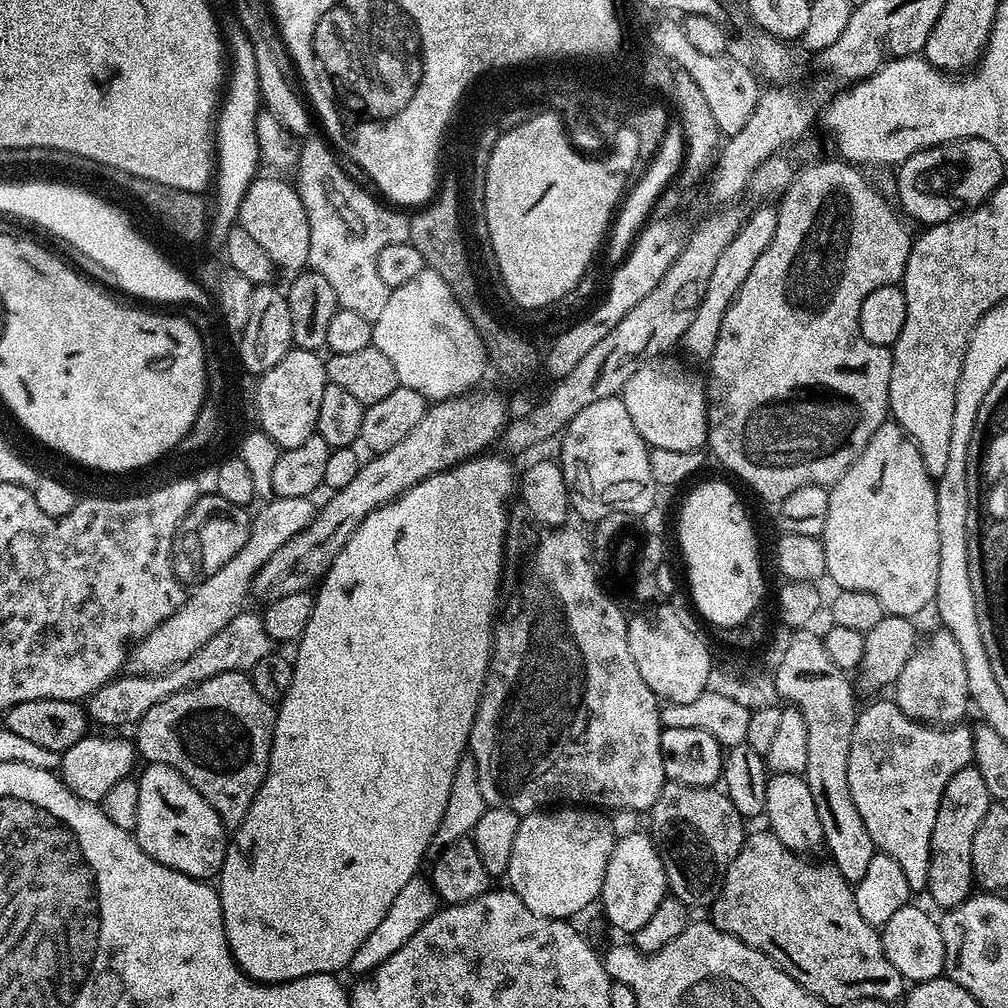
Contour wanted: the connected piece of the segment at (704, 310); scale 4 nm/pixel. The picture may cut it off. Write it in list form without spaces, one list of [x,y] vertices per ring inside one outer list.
[[[756,206],[753,212],[747,213],[743,226],[734,234],[734,242],[722,250],[722,258],[718,258],[718,266],[714,266],[714,274],[710,274],[710,286],[706,286],[706,298],[698,306],[694,314],[694,322],[686,330],[682,341],[685,348],[692,356],[697,356],[701,362],[712,359],[714,342],[718,342],[718,330],[722,330],[722,318],[730,306],[730,302],[738,294],[742,282],[746,282],[746,274],[750,274],[754,262],[762,255],[762,250],[770,246],[770,238],[774,238],[774,229],[778,227],[778,214],[772,206]]]

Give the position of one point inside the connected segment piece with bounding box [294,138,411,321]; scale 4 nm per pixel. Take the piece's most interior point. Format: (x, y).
(348, 228)

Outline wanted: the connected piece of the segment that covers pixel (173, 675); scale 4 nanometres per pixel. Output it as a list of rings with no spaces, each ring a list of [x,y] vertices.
[[[245,610],[239,612],[231,622],[226,622],[202,650],[194,650],[190,658],[178,662],[173,668],[167,668],[165,672],[159,672],[153,676],[134,676],[120,674],[102,685],[98,691],[93,692],[86,700],[86,711],[89,721],[93,725],[105,724],[105,729],[120,730],[123,724],[134,726],[150,710],[150,706],[158,706],[166,698],[170,698],[175,692],[181,692],[187,688],[193,688],[196,684],[206,682],[218,674],[227,672],[251,673],[252,668],[266,654],[274,651],[274,642],[270,634],[266,634],[264,617],[259,611]]]

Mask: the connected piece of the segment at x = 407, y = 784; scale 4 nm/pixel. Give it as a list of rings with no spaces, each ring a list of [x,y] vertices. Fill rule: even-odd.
[[[481,454],[481,455],[478,455],[478,456],[474,456],[474,457],[472,457],[472,459],[470,459],[470,460],[464,460],[464,461],[462,461],[462,463],[460,463],[460,464],[455,464],[455,466],[454,466],[454,467],[452,467],[452,468],[448,468],[448,469],[447,469],[447,470],[446,470],[446,471],[445,471],[445,472],[439,472],[439,473],[438,473],[438,474],[434,474],[434,475],[433,475],[433,476],[431,476],[431,477],[430,477],[430,478],[426,478],[426,479],[425,479],[425,480],[423,480],[423,481],[422,481],[422,482],[418,482],[418,483],[417,483],[417,484],[415,484],[415,485],[414,485],[414,487],[413,487],[413,488],[411,488],[411,489],[410,489],[410,490],[406,490],[406,491],[405,491],[405,492],[403,492],[403,494],[401,494],[401,496],[400,496],[400,497],[399,497],[399,498],[398,498],[398,499],[396,499],[396,500],[391,500],[391,502],[389,502],[389,504],[384,504],[384,505],[383,505],[383,506],[382,506],[382,507],[380,507],[380,508],[375,508],[375,510],[373,510],[373,511],[372,511],[372,513],[370,513],[370,515],[369,515],[369,516],[368,516],[368,517],[367,517],[367,518],[365,518],[365,519],[364,519],[364,521],[362,521],[362,523],[360,523],[360,525],[359,525],[359,526],[358,526],[358,530],[354,530],[354,534],[353,534],[353,535],[352,535],[352,536],[351,536],[351,537],[350,537],[350,539],[349,539],[349,540],[348,540],[348,541],[347,541],[347,542],[346,542],[346,546],[342,546],[342,550],[341,550],[341,551],[340,551],[340,552],[339,552],[339,553],[338,553],[338,555],[336,555],[336,557],[335,557],[335,558],[334,558],[334,562],[333,562],[333,563],[332,563],[332,565],[331,565],[331,566],[330,566],[330,570],[329,570],[329,571],[328,571],[328,572],[327,572],[327,573],[326,573],[326,575],[324,575],[324,579],[323,579],[323,580],[321,580],[321,581],[320,581],[320,583],[319,583],[319,585],[318,585],[318,591],[317,591],[317,592],[316,592],[316,593],[315,593],[315,596],[314,596],[314,603],[313,603],[313,606],[312,606],[312,613],[311,613],[311,614],[310,614],[310,622],[306,622],[306,630],[305,630],[305,631],[304,631],[304,632],[303,632],[303,634],[301,634],[301,636],[300,636],[300,639],[299,639],[299,641],[298,641],[298,643],[297,643],[297,644],[296,644],[296,645],[295,645],[295,648],[296,648],[296,647],[297,647],[297,648],[296,648],[296,656],[295,656],[295,655],[294,655],[294,659],[293,659],[293,660],[292,660],[292,681],[291,681],[291,682],[290,682],[290,690],[286,690],[286,694],[285,694],[285,695],[284,695],[284,698],[283,698],[283,700],[281,700],[281,701],[280,701],[280,703],[279,703],[279,705],[278,705],[278,707],[277,707],[277,708],[276,708],[276,709],[275,709],[275,713],[276,713],[276,725],[275,725],[275,726],[274,726],[274,734],[273,734],[273,735],[272,735],[272,749],[271,749],[271,750],[270,750],[270,762],[269,762],[269,763],[268,763],[268,773],[267,773],[267,774],[266,774],[266,778],[265,778],[265,779],[264,779],[264,781],[263,781],[263,782],[262,782],[262,786],[261,786],[261,787],[260,787],[260,789],[259,789],[259,790],[258,790],[258,794],[257,794],[257,795],[256,795],[256,797],[255,797],[255,798],[254,798],[254,802],[253,802],[253,803],[252,803],[252,805],[251,805],[251,806],[250,806],[250,810],[249,810],[249,811],[248,811],[248,813],[247,813],[247,814],[246,814],[246,818],[245,818],[245,819],[244,819],[244,820],[243,820],[243,821],[242,821],[242,823],[241,823],[241,824],[239,824],[239,826],[238,826],[238,827],[237,827],[237,828],[235,828],[235,830],[234,830],[234,831],[233,831],[233,832],[232,832],[232,833],[231,833],[231,836],[230,836],[230,839],[229,839],[229,840],[228,840],[228,841],[227,841],[227,844],[226,844],[226,847],[225,847],[225,850],[224,850],[224,864],[223,864],[223,865],[222,865],[222,867],[221,867],[221,868],[220,868],[220,875],[219,875],[219,877],[218,877],[218,891],[219,891],[219,893],[220,893],[220,905],[221,905],[221,906],[222,906],[222,918],[223,918],[223,919],[224,919],[224,929],[225,929],[225,930],[226,930],[226,942],[227,942],[227,943],[228,943],[228,945],[229,945],[229,946],[230,946],[230,950],[231,950],[231,951],[232,951],[232,953],[233,953],[233,954],[234,954],[234,958],[235,958],[235,959],[236,959],[236,961],[237,961],[237,962],[238,962],[238,966],[239,966],[239,967],[240,967],[240,968],[241,968],[241,970],[242,970],[242,971],[243,971],[243,972],[245,972],[245,974],[246,974],[246,975],[247,975],[247,976],[248,976],[248,977],[250,977],[250,979],[252,979],[252,980],[257,980],[257,982],[259,982],[259,983],[260,983],[260,984],[281,984],[281,983],[282,983],[282,981],[283,981],[283,980],[293,980],[293,979],[294,979],[294,978],[302,978],[302,977],[303,977],[303,976],[309,976],[309,975],[310,975],[310,974],[326,974],[326,973],[327,973],[327,972],[330,972],[330,973],[333,973],[333,974],[336,974],[336,973],[339,973],[339,971],[338,971],[338,970],[339,970],[339,968],[342,968],[342,970],[344,970],[344,969],[347,969],[347,968],[348,968],[348,963],[349,963],[349,962],[350,962],[350,958],[354,958],[354,950],[358,950],[358,946],[362,946],[362,942],[366,942],[366,938],[367,938],[367,936],[369,936],[369,935],[370,935],[370,933],[371,933],[371,932],[373,932],[373,931],[374,931],[374,929],[375,929],[375,928],[377,928],[377,927],[378,927],[378,922],[382,922],[382,918],[386,918],[386,910],[390,910],[390,902],[394,902],[394,898],[398,898],[398,893],[399,893],[399,892],[401,892],[401,890],[402,890],[402,886],[406,886],[406,882],[410,882],[410,881],[411,881],[411,880],[414,880],[414,879],[417,879],[417,876],[418,876],[418,873],[419,873],[419,872],[416,872],[416,871],[418,871],[418,870],[419,870],[419,868],[420,868],[420,863],[422,863],[422,862],[423,862],[423,860],[426,860],[426,857],[427,857],[427,856],[428,856],[428,847],[429,847],[429,846],[430,846],[430,842],[431,842],[431,841],[432,841],[432,839],[433,839],[433,838],[434,838],[434,830],[438,830],[438,822],[442,822],[442,813],[443,813],[443,812],[444,812],[444,811],[446,811],[446,801],[448,801],[448,799],[450,799],[450,785],[451,785],[451,784],[453,784],[453,782],[454,782],[454,770],[458,770],[458,762],[459,762],[459,761],[460,761],[460,757],[461,757],[461,756],[463,756],[463,755],[465,755],[465,752],[466,752],[466,749],[467,749],[467,746],[468,746],[468,739],[469,739],[469,738],[470,738],[470,730],[471,730],[471,729],[472,729],[472,727],[473,727],[473,726],[474,726],[474,718],[475,718],[475,717],[476,717],[476,711],[477,711],[477,710],[478,710],[478,702],[479,702],[479,701],[480,701],[480,695],[481,695],[481,694],[482,694],[482,690],[483,690],[483,689],[484,689],[484,679],[485,679],[485,678],[486,678],[486,674],[487,674],[487,673],[488,673],[488,664],[489,664],[489,662],[491,662],[491,660],[492,660],[492,629],[493,629],[493,627],[494,627],[494,617],[495,617],[495,616],[496,616],[496,615],[497,615],[497,612],[498,612],[498,601],[499,601],[499,600],[500,600],[500,599],[501,599],[501,596],[502,596],[502,592],[501,592],[501,588],[502,588],[502,577],[503,577],[503,575],[504,575],[504,538],[505,538],[505,535],[506,535],[506,533],[507,533],[507,530],[508,530],[508,521],[509,521],[509,519],[510,519],[510,513],[508,513],[508,499],[510,499],[510,498],[511,498],[511,496],[514,496],[514,493],[515,493],[515,492],[516,492],[516,491],[517,491],[517,488],[518,488],[518,472],[515,472],[515,470],[514,470],[514,469],[512,469],[512,464],[511,464],[511,462],[510,462],[510,461],[508,461],[508,460],[503,460],[503,458],[502,458],[502,457],[500,457],[500,456],[488,456],[488,455],[489,455],[489,454]]]

